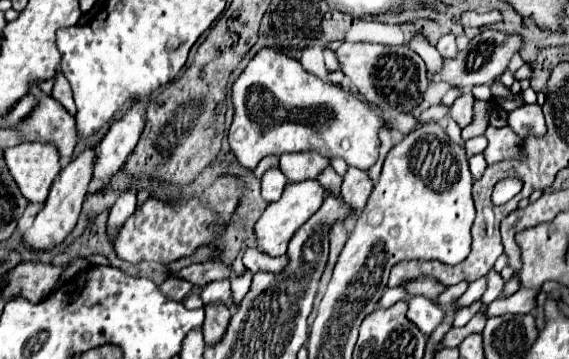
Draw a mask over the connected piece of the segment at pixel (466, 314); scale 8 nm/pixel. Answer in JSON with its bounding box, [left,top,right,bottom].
[454,300,482,328]

